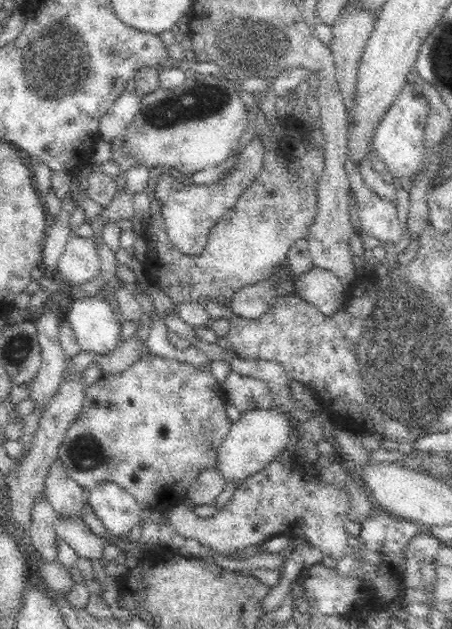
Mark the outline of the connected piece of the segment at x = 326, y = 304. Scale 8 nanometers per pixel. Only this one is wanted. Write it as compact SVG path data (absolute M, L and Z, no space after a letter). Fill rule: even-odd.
M311 268L294 280L294 295L326 317L337 313L342 305L338 278L319 268Z

